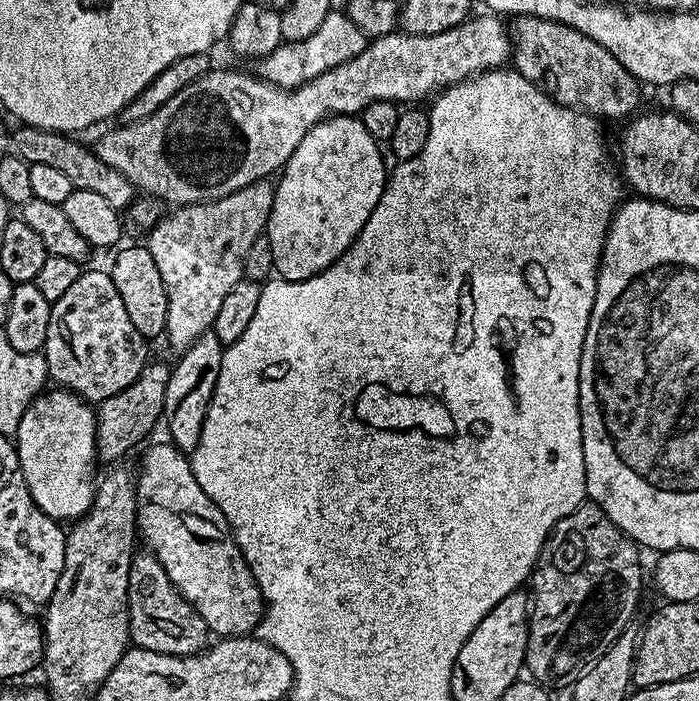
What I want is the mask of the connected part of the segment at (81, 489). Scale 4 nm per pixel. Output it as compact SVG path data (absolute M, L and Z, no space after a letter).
M41 391L30 402L14 437L20 469L26 478L26 486L32 501L57 522L75 522L85 516L92 505L94 476L92 459L97 459L96 414L93 405L81 400L73 392Z

